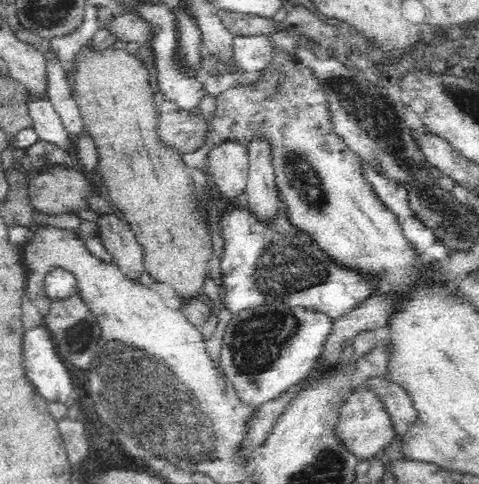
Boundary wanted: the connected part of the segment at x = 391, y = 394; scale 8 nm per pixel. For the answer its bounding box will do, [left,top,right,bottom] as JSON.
[366,377,420,437]

